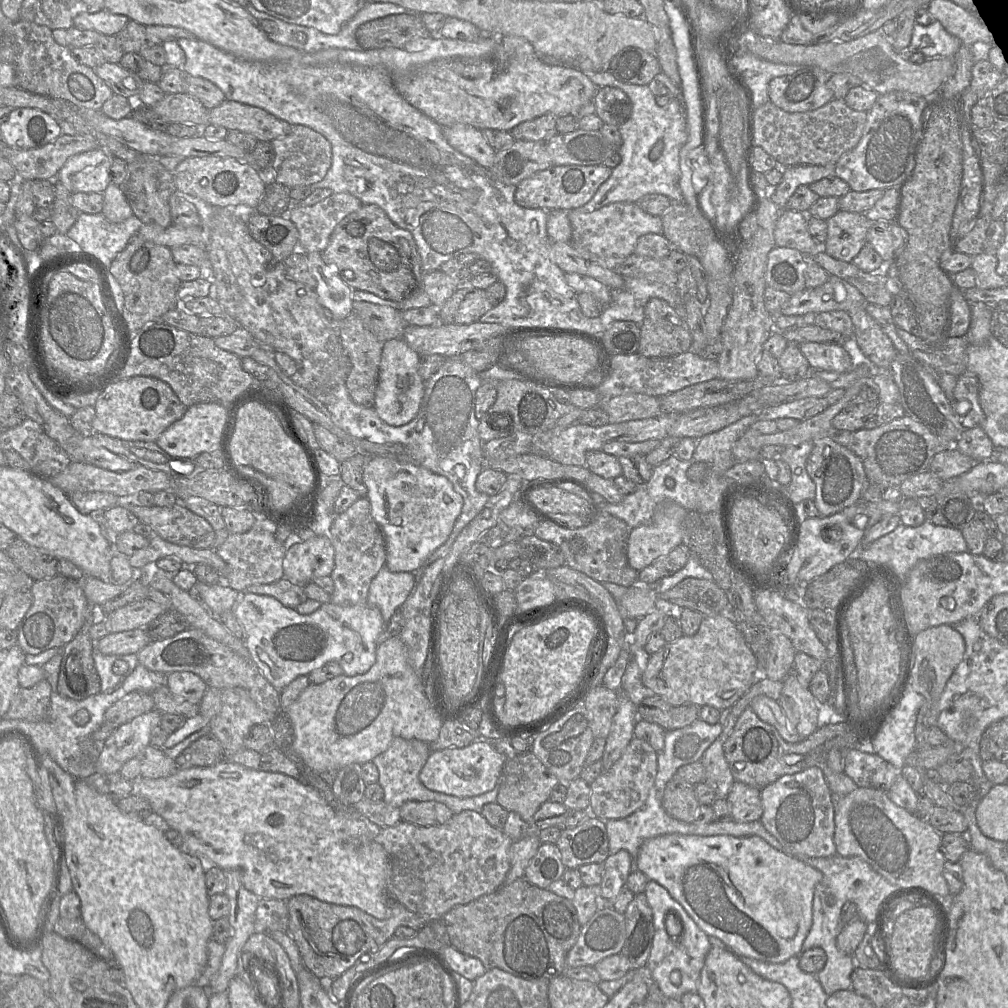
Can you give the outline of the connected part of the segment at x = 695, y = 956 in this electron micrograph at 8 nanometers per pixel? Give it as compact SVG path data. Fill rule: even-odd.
M648 881L645 895L653 912L654 936L652 949L646 964L648 976L658 985L666 999L681 999L686 993L697 993L700 973L711 949L708 935L704 933L685 909L657 882ZM679 971L681 983L675 985L670 974Z

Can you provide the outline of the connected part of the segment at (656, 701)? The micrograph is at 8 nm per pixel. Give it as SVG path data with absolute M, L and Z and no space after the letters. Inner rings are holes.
M657 695L645 698L637 707L638 719L656 723L666 731L686 727L700 716L697 705L673 706Z

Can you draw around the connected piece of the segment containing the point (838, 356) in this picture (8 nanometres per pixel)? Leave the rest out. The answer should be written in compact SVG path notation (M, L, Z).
M805 342L799 348L814 370L844 373L854 368L848 352L839 344Z

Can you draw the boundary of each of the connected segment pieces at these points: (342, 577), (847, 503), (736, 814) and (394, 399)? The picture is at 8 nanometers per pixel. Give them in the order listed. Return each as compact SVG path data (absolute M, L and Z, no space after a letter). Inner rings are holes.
M359 497L345 512L323 522L318 528L321 528L321 533L329 535L334 547L335 565L330 574L334 591L330 602L339 606L367 604L371 581L386 561L385 538L371 515L370 501Z
M830 435L813 442L806 463L807 472L815 484L815 504L821 516L830 516L857 503L867 486L867 476L862 460L848 447L836 443Z
M735 781L726 799L731 808L732 820L743 823L761 819L763 814L761 790Z
M402 338L384 342L373 407L379 418L388 425L405 425L418 414L425 385L425 381L418 374L418 363L419 354Z

